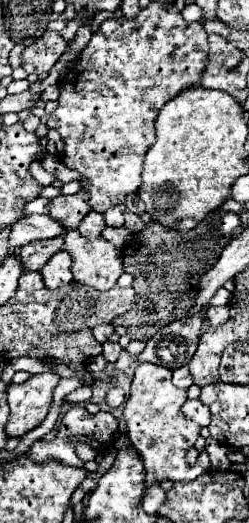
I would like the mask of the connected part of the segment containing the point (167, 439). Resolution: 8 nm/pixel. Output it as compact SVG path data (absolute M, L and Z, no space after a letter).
M138 364L136 374L132 380L130 396L124 404L124 418L128 424L128 438L132 446L140 452L146 468L144 478L144 496L148 490L162 482L178 482L178 478L194 480L200 474L210 470L210 460L206 454L198 456L198 462L194 466L188 466L184 456L194 446L196 438L200 436L200 426L190 422L182 416L180 406L186 402L186 390L178 390L170 382L172 372L168 368L156 366L156 364Z

